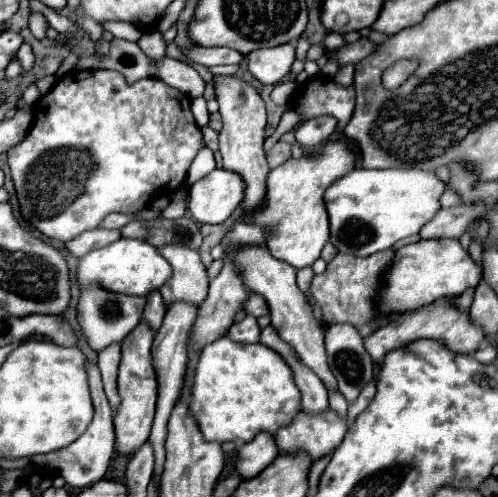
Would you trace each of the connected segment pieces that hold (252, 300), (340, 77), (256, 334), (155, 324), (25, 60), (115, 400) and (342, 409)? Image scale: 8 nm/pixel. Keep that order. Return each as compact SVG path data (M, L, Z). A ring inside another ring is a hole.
M248 292L248 298L246 298L246 300L248 300L248 302L244 302L244 310L246 310L248 314L252 314L252 316L256 316L256 318L268 314L268 304L266 304L266 300L264 300L260 294Z
M346 64L338 70L338 74L334 76L334 80L342 86L350 86L352 84L352 76L354 76L354 66L352 64Z
M246 316L244 320L232 324L230 330L228 330L228 338L236 340L236 342L250 342L250 344L258 342L258 338L260 338L260 326L258 326L256 318Z
M152 290L152 292L148 294L148 302L146 302L142 320L144 320L146 324L150 324L152 330L158 330L158 328L162 326L164 314L166 314L166 304L164 304L164 300L162 300L162 294L160 294L160 290Z
M24 42L24 44L20 46L16 58L18 58L20 66L22 66L22 74L26 74L26 72L30 72L30 70L34 68L34 54L32 54L32 48L30 48L28 42Z
M110 346L108 350L102 350L98 354L98 368L102 372L102 384L104 384L104 392L108 396L108 402L112 406L112 410L116 412L118 404L120 404L120 396L116 390L116 374L118 374L118 362L120 362L120 346Z
M328 390L328 400L330 400L330 408L332 410L336 410L340 416L346 416L348 402L346 402L346 398L338 390Z

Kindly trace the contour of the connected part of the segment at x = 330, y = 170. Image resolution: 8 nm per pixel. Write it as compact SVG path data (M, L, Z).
M328 140L316 156L304 156L300 160L290 158L284 166L274 168L266 180L266 196L260 210L248 216L248 222L270 230L268 250L276 260L288 262L294 268L312 266L330 238L328 214L324 210L324 190L338 178L354 170L356 154L342 140Z

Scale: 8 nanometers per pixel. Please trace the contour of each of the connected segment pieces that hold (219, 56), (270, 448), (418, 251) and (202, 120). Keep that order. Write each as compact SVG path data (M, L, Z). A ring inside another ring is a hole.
M192 46L186 56L198 64L204 66L218 66L218 64L240 64L244 54L232 48L202 48L202 46Z
M260 432L256 434L254 440L246 442L240 450L238 450L238 460L236 460L236 470L238 474L248 480L254 478L256 474L260 474L266 466L270 466L270 462L278 456L278 446L272 434L268 432Z
M440 238L440 240L422 240L410 246L404 246L396 252L394 264L388 268L384 286L378 296L380 310L388 312L406 312L418 310L420 306L432 304L436 300L452 300L468 288L476 288L482 280L482 266L476 264L470 254L462 248L458 238Z
M194 98L192 100L192 114L194 114L198 126L208 124L208 110L206 110L206 100L204 98Z

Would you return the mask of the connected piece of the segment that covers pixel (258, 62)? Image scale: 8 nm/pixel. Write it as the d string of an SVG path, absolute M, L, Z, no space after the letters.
M282 44L276 48L260 48L248 54L248 70L262 84L278 84L294 62L294 44Z

